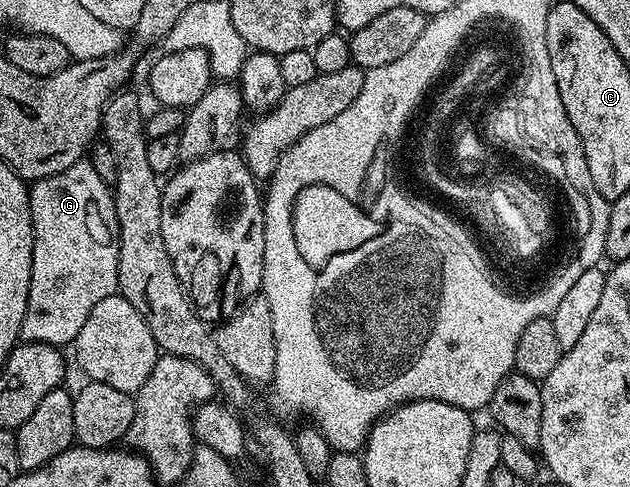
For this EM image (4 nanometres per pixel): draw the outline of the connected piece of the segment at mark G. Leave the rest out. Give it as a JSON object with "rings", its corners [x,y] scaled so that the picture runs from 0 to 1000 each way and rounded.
{"rings":[[[132,329],[89,353],[89,361],[62,366],[46,384],[48,441],[54,507],[44,632],[38,649],[35,702],[62,702],[105,715],[122,694],[133,657],[146,649],[146,632],[187,593],[187,454],[181,425],[181,394],[170,368],[159,361],[148,331]]]}

